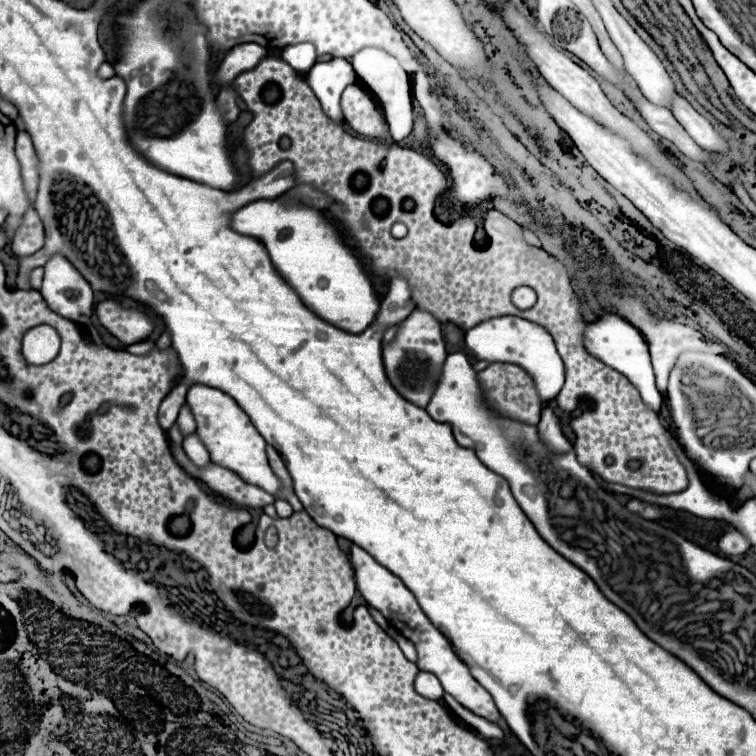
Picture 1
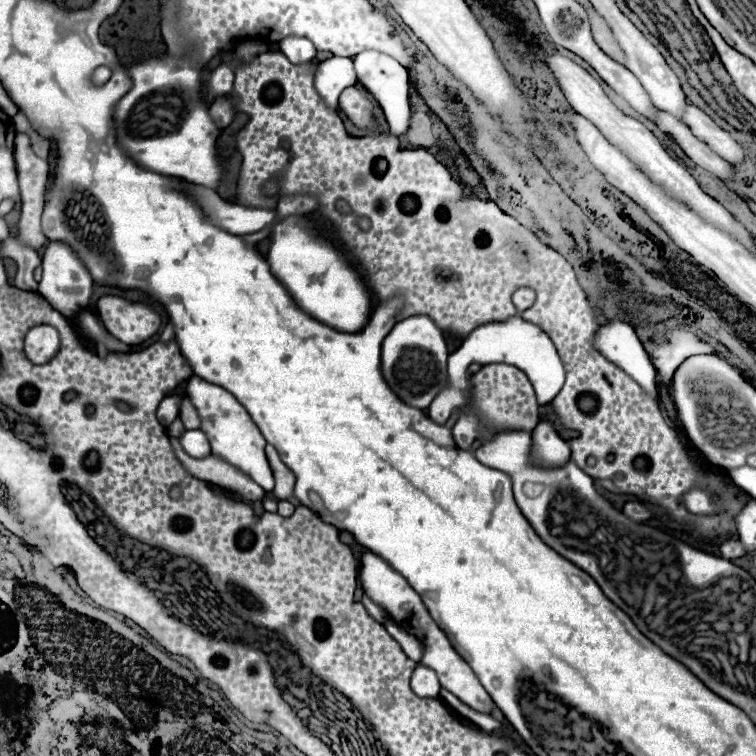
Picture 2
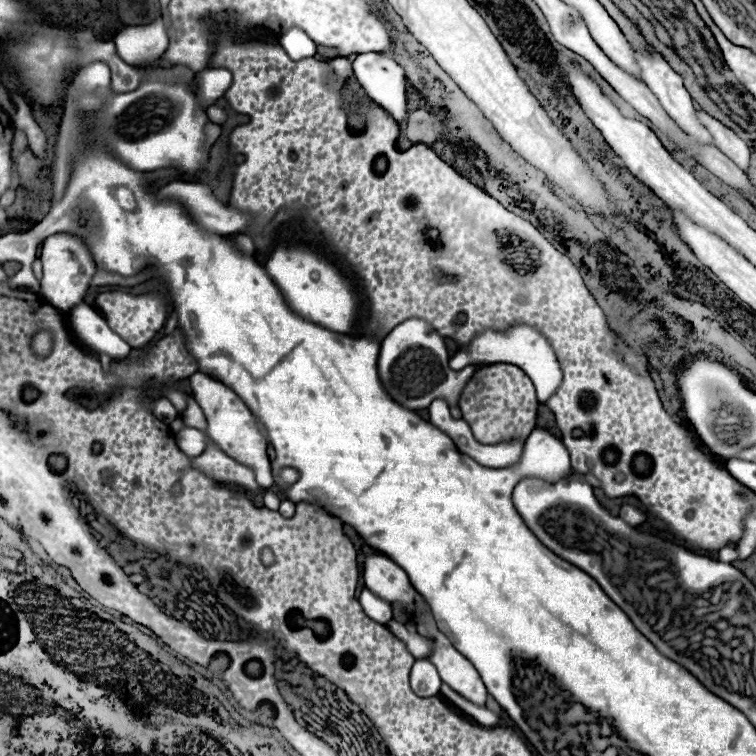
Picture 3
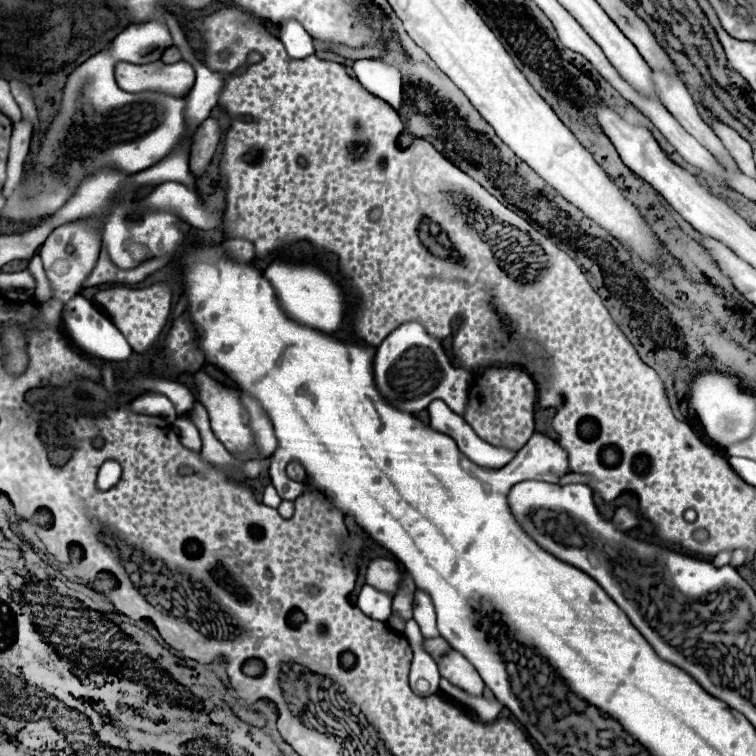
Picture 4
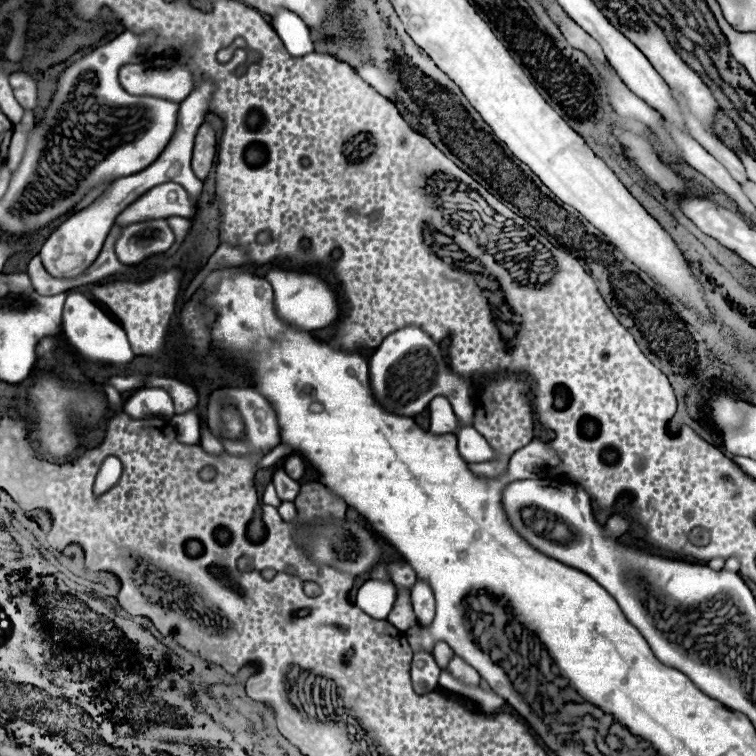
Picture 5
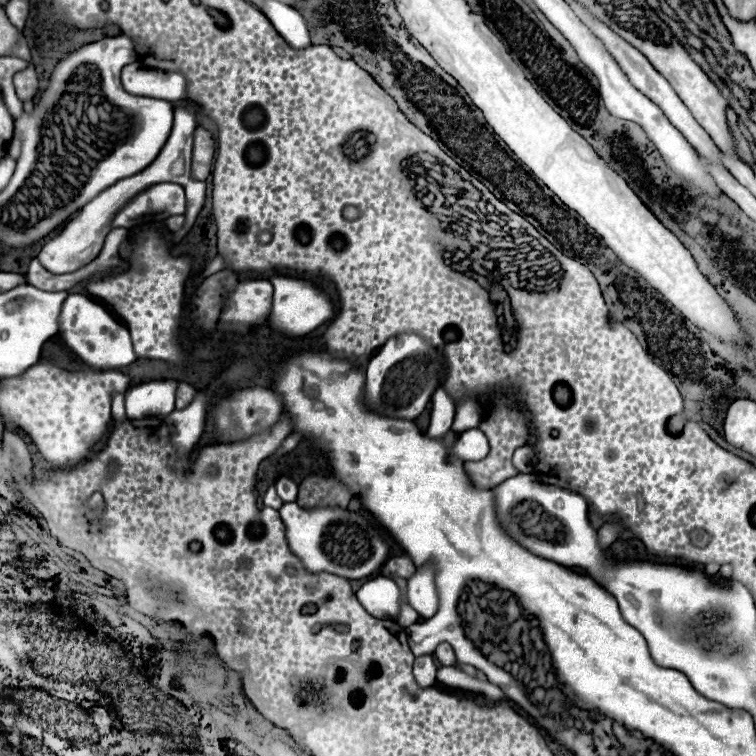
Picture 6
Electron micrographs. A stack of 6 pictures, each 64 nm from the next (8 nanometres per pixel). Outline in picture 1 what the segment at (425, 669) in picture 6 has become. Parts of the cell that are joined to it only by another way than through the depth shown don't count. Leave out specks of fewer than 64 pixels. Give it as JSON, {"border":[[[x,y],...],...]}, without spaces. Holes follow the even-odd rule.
{"border":[[[420,672],[416,676],[414,688],[416,688],[416,692],[420,696],[424,696],[428,700],[442,700],[442,696],[444,696],[444,690],[442,690],[438,678],[434,674],[430,674],[430,672]]]}

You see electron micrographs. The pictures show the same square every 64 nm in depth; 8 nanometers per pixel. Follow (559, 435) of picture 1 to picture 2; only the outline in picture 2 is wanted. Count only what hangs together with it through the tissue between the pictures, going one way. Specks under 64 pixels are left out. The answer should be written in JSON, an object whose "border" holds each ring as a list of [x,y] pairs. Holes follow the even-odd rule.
{"border":[[[544,420],[534,430],[534,458],[542,466],[558,466],[564,464],[566,458],[570,458],[571,450],[568,442],[558,436],[554,426]]]}

